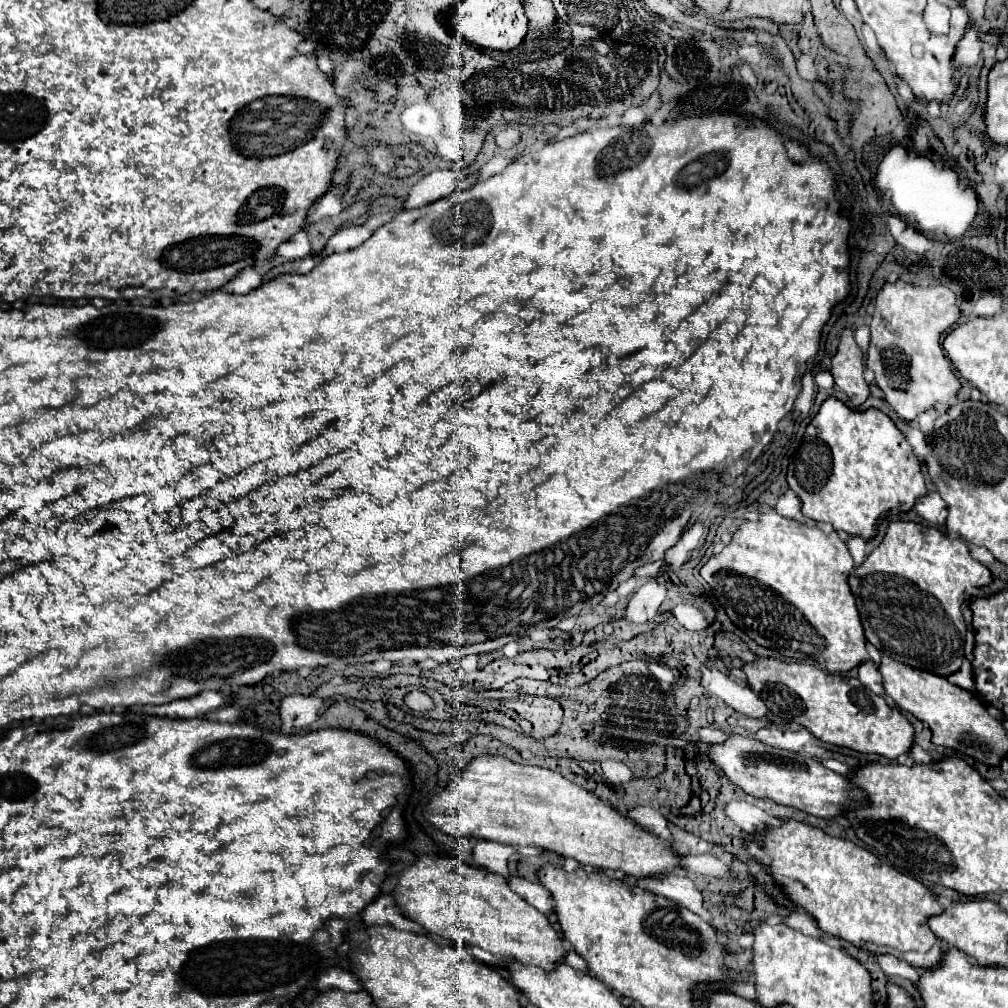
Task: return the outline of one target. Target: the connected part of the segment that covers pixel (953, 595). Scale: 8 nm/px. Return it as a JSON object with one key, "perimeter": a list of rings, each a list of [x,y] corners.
{"perimeter":[[[904,520],[888,524],[880,546],[848,578],[868,642],[898,662],[938,676],[950,676],[962,664],[966,624],[960,604],[966,586],[990,582],[990,570],[970,556],[966,542],[950,540],[934,526]]]}

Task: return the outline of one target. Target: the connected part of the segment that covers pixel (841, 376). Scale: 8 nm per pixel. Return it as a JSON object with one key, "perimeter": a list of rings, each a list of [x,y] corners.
{"perimeter":[[[842,330],[840,334],[840,346],[838,352],[832,358],[832,368],[830,368],[836,388],[842,390],[848,396],[848,402],[858,408],[868,396],[868,384],[864,380],[864,360],[862,360],[862,350],[854,342],[852,330]]]}

